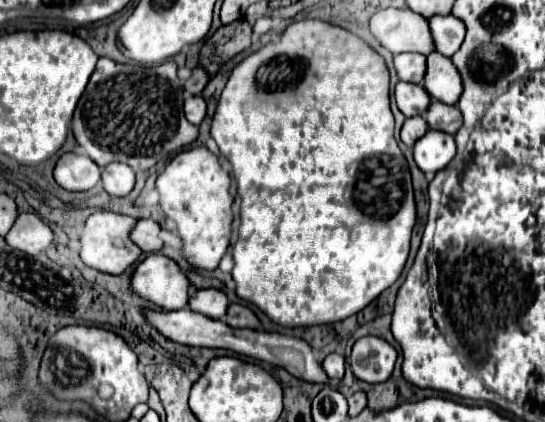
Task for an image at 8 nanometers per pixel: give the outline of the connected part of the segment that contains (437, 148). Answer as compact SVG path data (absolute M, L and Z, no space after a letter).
M428 130L414 144L414 160L418 168L432 178L438 170L446 168L456 154L456 142L452 134L442 134L438 130Z

